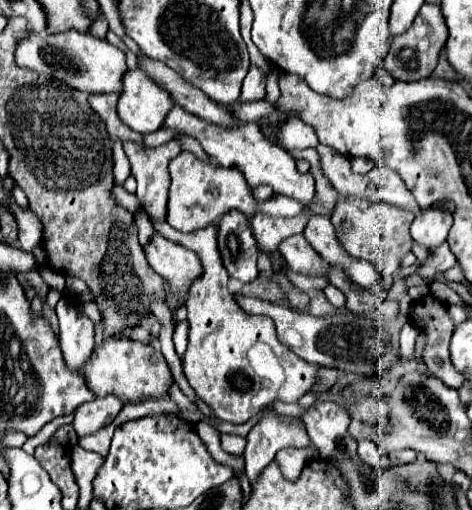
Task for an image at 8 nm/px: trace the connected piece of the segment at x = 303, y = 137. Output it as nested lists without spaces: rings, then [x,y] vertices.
[[[297,119],[281,125],[281,129],[277,129],[277,139],[279,145],[285,149],[309,149],[309,147],[317,147],[319,143],[317,135],[313,133],[313,127]]]

